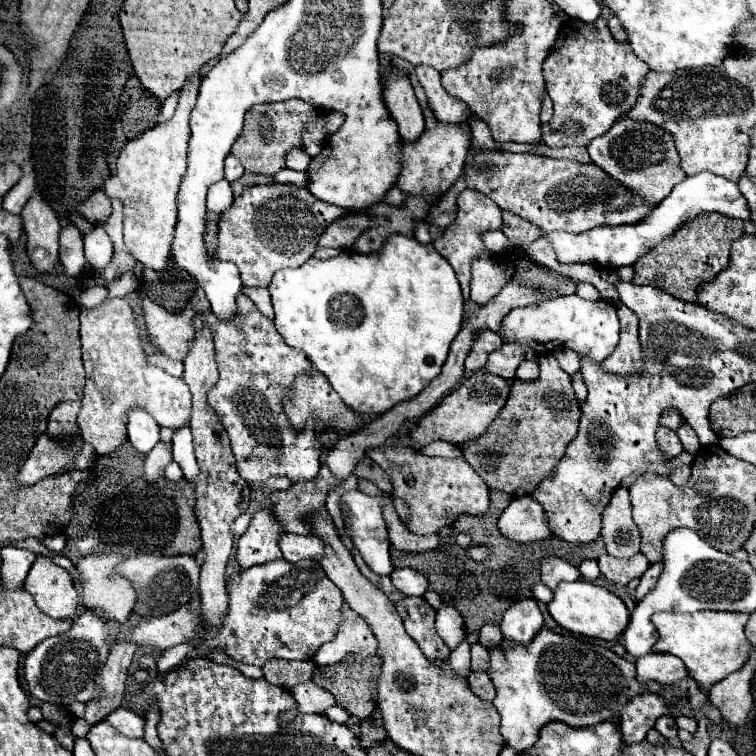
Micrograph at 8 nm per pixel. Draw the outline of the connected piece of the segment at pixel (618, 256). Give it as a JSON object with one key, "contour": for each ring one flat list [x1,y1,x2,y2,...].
{"contour":[[700,172,696,176,688,176,682,180,668,198,662,200,660,206,652,210,652,214,640,222,630,226,600,226,584,234,568,234,568,232,548,232,546,240,552,244,556,258,560,264,597,264,601,269,615,270,623,266,632,266,640,256,650,252,662,238,672,236,682,224,696,218,700,212,718,212,730,218,748,220,750,208,746,198,740,194,738,186,722,176,712,172]]}

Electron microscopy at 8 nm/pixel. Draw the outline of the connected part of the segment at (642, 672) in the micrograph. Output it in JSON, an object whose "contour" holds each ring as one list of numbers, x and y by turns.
{"contour":[[646,654,644,658,636,660,636,678,644,682,660,682,664,686,676,684,682,678,686,678,686,666,682,664,680,658,672,654]]}

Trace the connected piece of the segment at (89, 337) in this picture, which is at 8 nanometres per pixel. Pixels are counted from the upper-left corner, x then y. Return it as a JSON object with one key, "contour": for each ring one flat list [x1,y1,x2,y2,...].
{"contour":[[106,298,96,308,80,306,80,340,86,368,86,384,78,428,82,438,94,446,98,456,116,452,126,436,126,418,132,408,144,408,160,428,178,432,188,426,191,415,191,393,182,378,174,378,162,368,148,362,144,352,136,314,124,298]]}

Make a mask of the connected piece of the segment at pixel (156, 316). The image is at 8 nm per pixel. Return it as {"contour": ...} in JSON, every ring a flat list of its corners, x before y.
{"contour":[[198,286,188,306,180,312,178,318,166,318,166,310,150,302,142,292,142,308,148,326,148,338,152,344,174,360,184,360,188,354,190,340,194,338,194,316,200,310,208,310,210,303,202,288]]}

